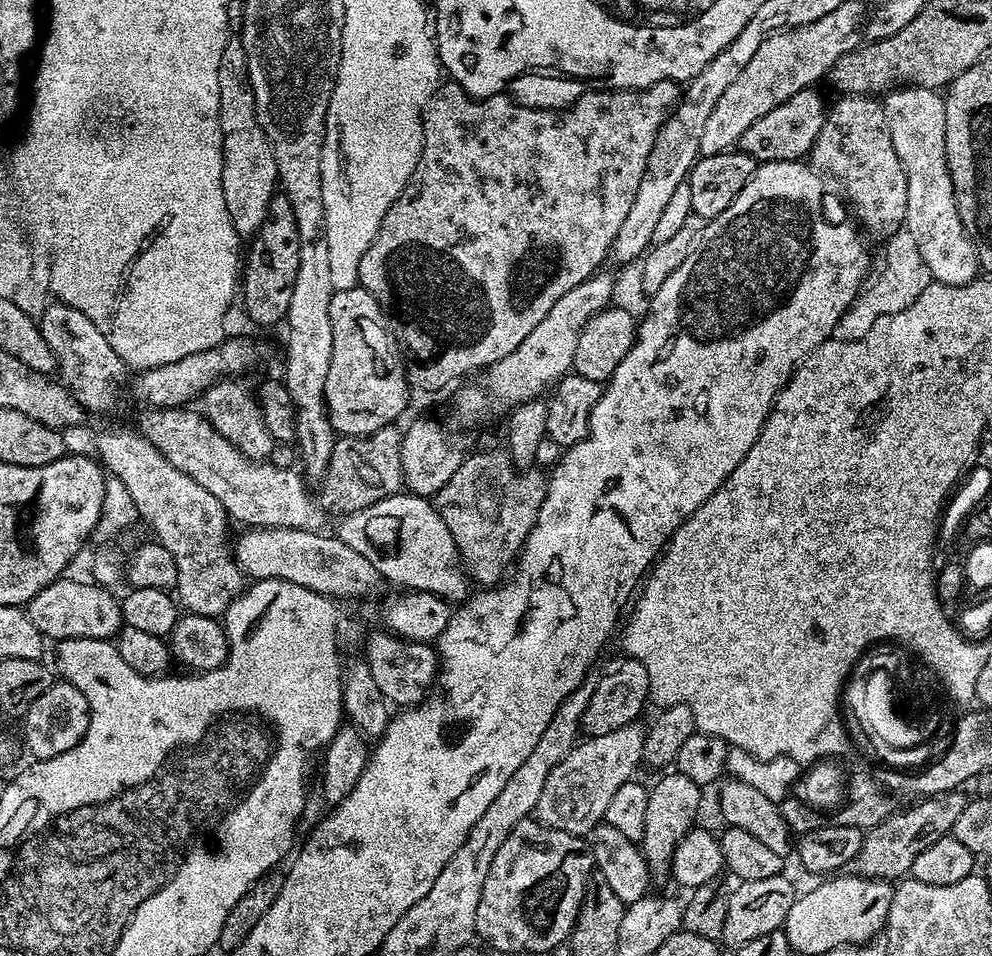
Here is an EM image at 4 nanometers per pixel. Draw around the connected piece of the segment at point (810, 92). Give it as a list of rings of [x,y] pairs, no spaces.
[[[815,87],[798,90],[782,106],[774,106],[770,114],[762,114],[754,126],[749,126],[738,141],[739,151],[745,152],[757,162],[769,160],[800,160],[811,153],[812,146],[818,136],[818,130],[824,125],[826,104],[816,93]]]

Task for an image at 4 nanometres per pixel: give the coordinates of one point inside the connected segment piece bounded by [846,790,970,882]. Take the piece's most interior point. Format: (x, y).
(887, 850)

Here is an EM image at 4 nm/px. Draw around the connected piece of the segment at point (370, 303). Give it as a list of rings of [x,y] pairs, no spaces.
[[[362,287],[333,291],[330,302],[330,326],[334,330],[334,350],[330,354],[330,370],[326,374],[324,401],[328,404],[328,421],[340,436],[369,436],[379,428],[389,427],[408,404],[410,385],[406,364],[395,343],[372,344],[372,320],[382,316],[380,304]]]

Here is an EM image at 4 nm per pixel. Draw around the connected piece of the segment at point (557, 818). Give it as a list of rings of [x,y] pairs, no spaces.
[[[639,723],[627,724],[622,726],[622,730],[614,730],[610,734],[581,739],[576,747],[570,750],[570,754],[566,754],[566,758],[562,758],[562,762],[558,762],[558,766],[554,766],[550,770],[542,794],[536,803],[535,820],[542,826],[562,830],[571,836],[587,837],[597,824],[603,821],[606,806],[610,806],[610,798],[614,798],[618,786],[622,786],[637,775],[636,766],[641,765],[644,757],[646,735],[645,729],[640,727]]]

